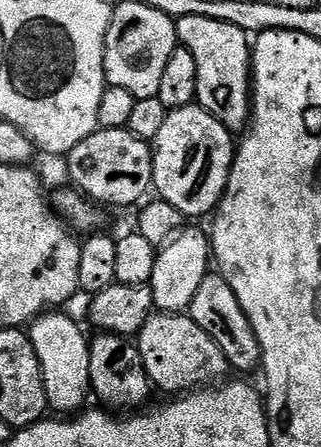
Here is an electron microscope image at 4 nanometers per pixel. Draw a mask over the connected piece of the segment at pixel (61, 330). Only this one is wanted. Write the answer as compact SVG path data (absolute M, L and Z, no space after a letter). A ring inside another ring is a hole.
M45 313L30 324L33 349L41 365L48 406L53 412L68 417L79 412L90 399L90 339L84 336L84 327L63 313Z

